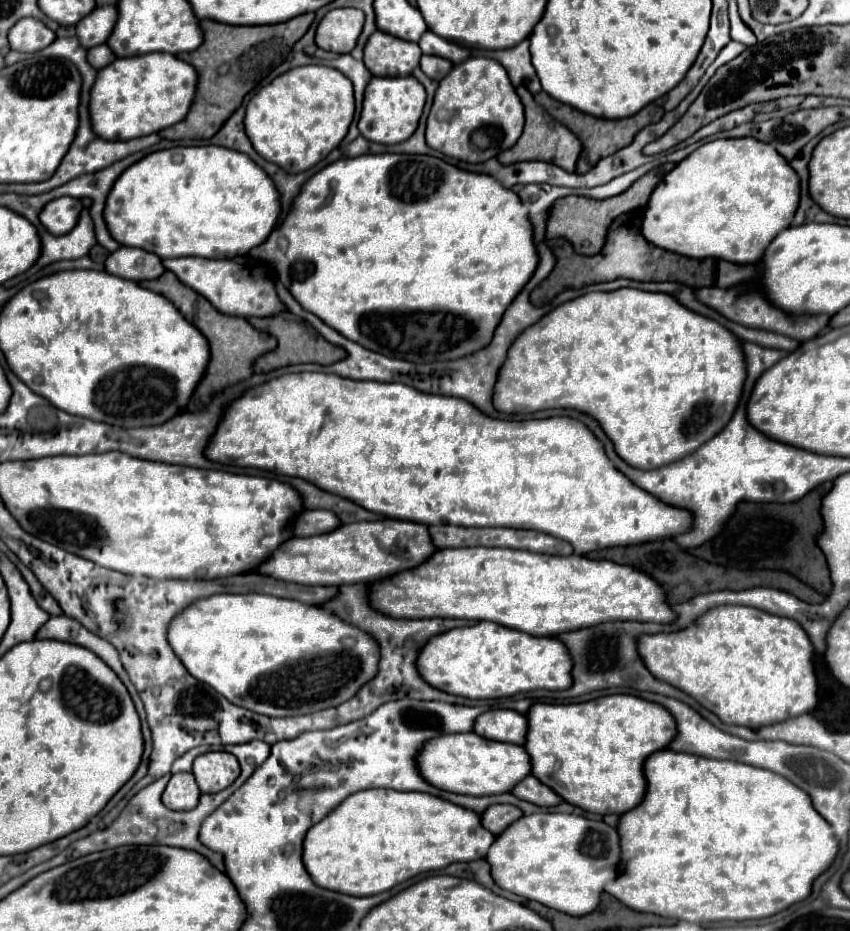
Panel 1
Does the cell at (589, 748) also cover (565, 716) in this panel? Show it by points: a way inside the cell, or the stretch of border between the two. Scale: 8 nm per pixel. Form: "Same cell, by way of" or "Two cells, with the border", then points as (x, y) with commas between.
Same cell, by way of (557, 736)

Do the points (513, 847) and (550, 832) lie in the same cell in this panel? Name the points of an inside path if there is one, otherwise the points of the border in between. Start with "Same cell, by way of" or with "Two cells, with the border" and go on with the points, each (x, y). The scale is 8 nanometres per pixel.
Same cell, by way of (542, 845)

